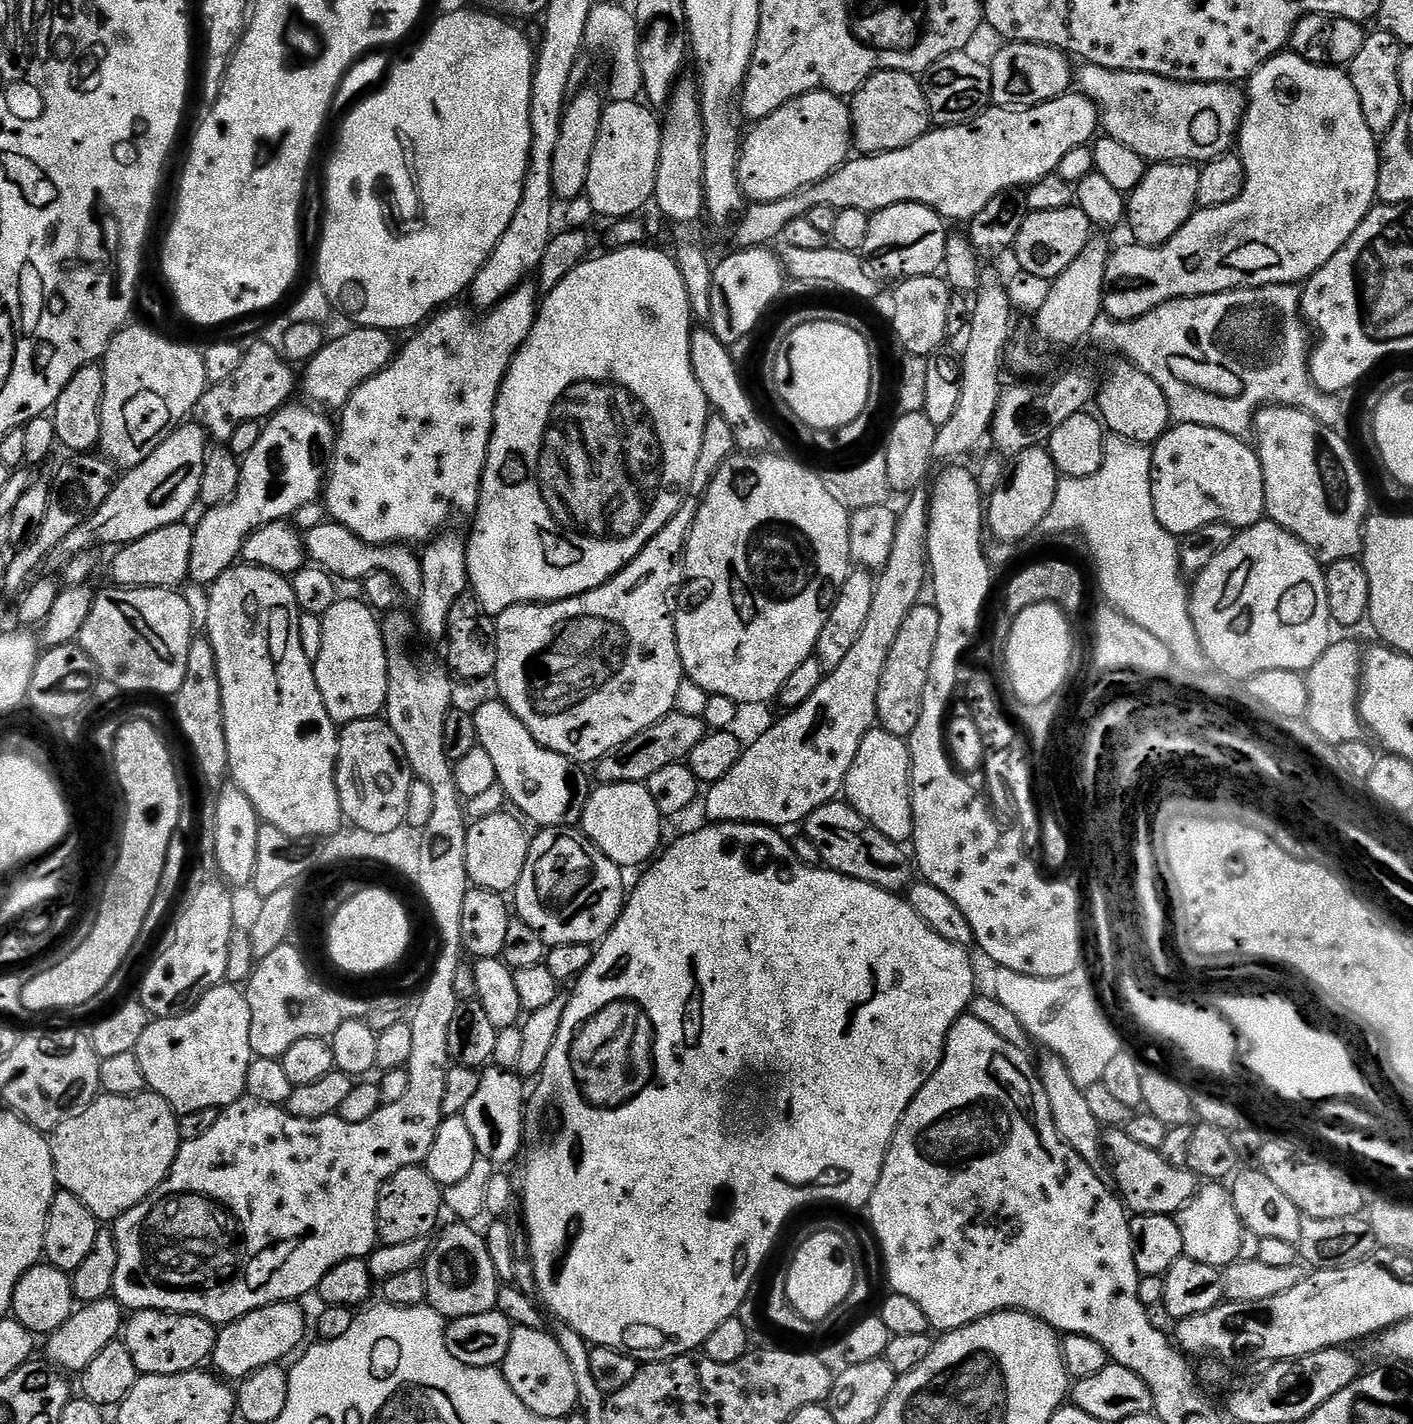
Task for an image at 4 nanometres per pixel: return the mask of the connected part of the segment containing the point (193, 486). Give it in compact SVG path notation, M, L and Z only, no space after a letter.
M185 422L169 432L146 462L137 468L127 469L121 475L124 477L113 483L112 493L106 502L102 502L102 506L85 523L66 534L59 551L71 558L93 546L132 544L138 538L146 538L146 534L154 534L154 530L181 523L184 515L191 510L192 503L195 505L200 499L200 479L206 455L204 440L206 433L196 422Z

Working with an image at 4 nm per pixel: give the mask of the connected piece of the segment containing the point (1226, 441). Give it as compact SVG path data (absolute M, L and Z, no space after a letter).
M1176 424L1151 445L1152 501L1158 522L1172 536L1181 537L1211 524L1228 524L1234 530L1243 530L1265 519L1264 479L1255 447L1244 445L1239 436L1197 424Z

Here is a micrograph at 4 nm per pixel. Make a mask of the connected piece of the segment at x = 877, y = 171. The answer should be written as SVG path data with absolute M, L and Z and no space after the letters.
M1069 90L1053 100L1035 104L1032 108L1017 110L989 106L965 124L933 127L925 136L905 148L875 154L860 154L855 157L857 160L849 158L845 160L844 165L834 169L826 178L786 198L761 204L749 203L736 222L735 247L737 249L762 248L771 245L771 240L779 241L783 237L786 225L794 222L794 218L808 217L814 206L830 206L837 212L862 210L871 214L895 204L924 204L927 208L933 208L939 216L944 217L945 221L970 222L981 212L982 206L990 202L990 198L1009 190L1023 189L1029 184L1053 175L1058 162L1062 162L1062 158L1066 158L1070 150L1085 147L1097 135L1100 127L1100 112L1096 109L1094 101L1075 90Z

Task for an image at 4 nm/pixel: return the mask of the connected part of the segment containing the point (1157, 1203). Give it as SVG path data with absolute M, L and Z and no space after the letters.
M1123 1127L1107 1129L1102 1136L1102 1148L1106 1153L1106 1168L1108 1164L1112 1171L1111 1183L1129 1213L1137 1216L1172 1216L1186 1207L1196 1193L1198 1178L1193 1172L1187 1168L1170 1166L1170 1162L1163 1160L1159 1152L1138 1146L1138 1142L1132 1141Z

